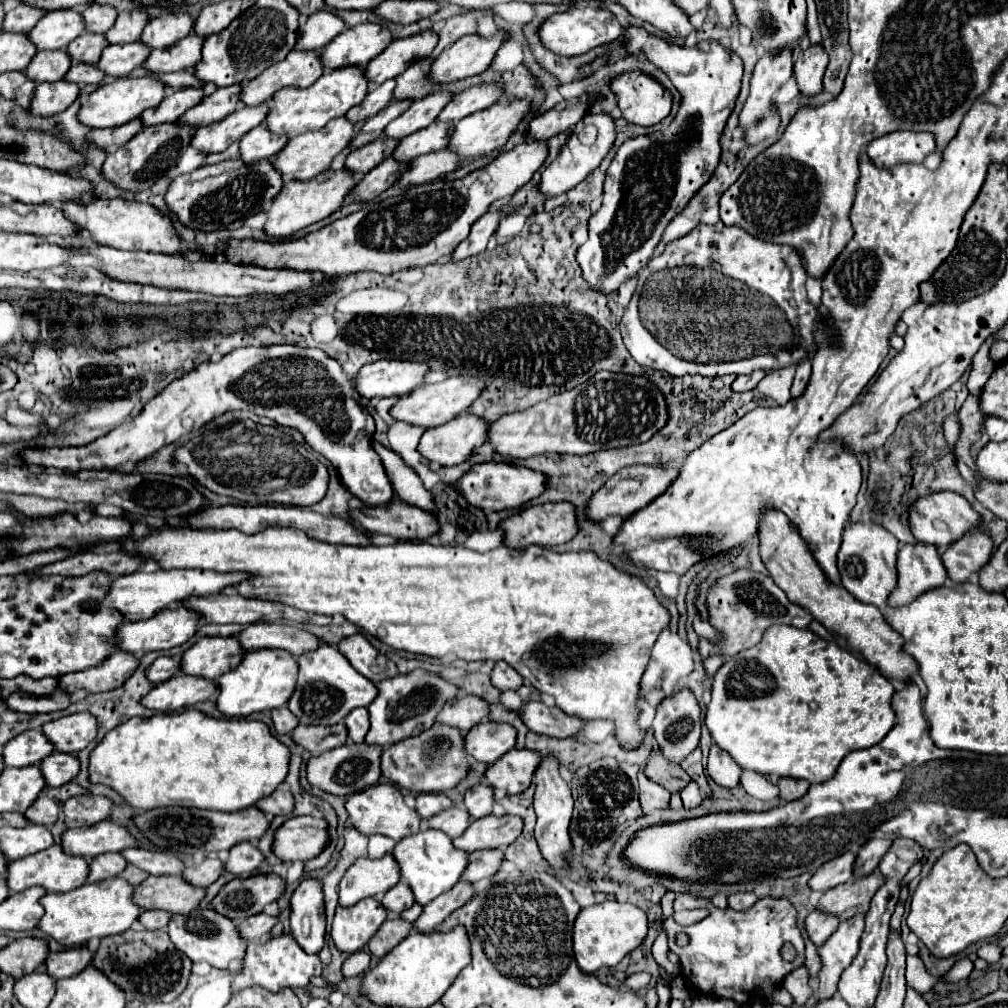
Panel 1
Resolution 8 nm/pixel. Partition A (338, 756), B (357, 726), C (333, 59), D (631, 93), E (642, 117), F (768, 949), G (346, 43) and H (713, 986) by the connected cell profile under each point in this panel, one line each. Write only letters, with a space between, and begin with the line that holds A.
A
B
C G
D E
F H

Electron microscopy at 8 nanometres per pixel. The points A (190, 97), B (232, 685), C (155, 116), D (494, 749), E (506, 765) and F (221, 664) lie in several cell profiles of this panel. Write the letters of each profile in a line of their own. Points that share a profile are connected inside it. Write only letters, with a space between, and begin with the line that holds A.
A C
B
D
E
F

